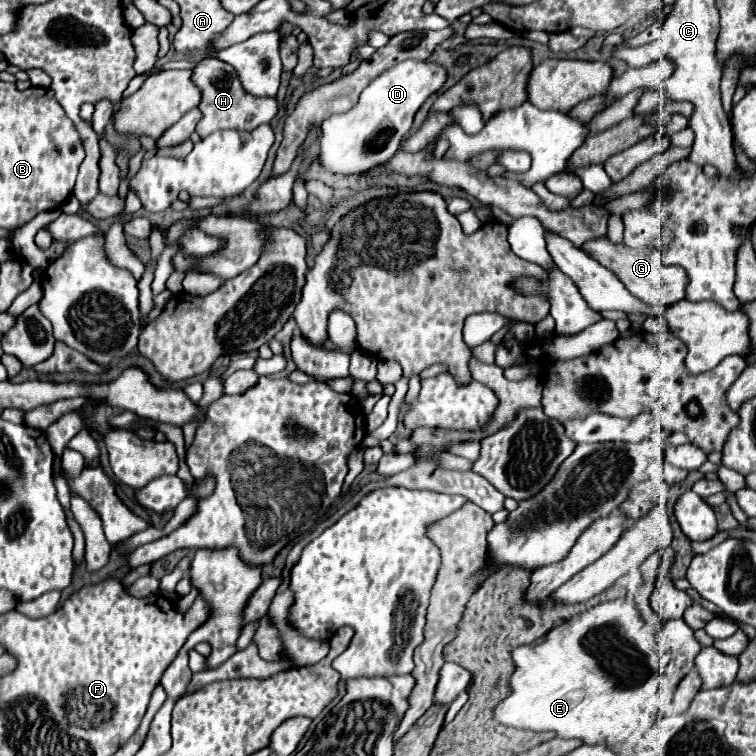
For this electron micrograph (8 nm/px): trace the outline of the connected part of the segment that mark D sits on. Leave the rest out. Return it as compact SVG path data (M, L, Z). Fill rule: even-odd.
M406 60L402 64L396 64L394 68L390 68L376 80L372 80L362 90L360 100L352 110L334 114L322 122L322 140L320 140L320 156L318 156L320 168L326 172L332 172L332 174L350 174L350 172L360 172L358 170L360 166L374 168L374 166L388 162L398 152L404 134L412 128L414 114L418 112L418 108L444 82L446 82L446 70L442 66L432 64L432 62L418 62L418 60Z

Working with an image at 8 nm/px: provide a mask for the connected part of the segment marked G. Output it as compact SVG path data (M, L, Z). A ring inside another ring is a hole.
M606 236L588 240L586 244L582 244L582 250L588 252L592 258L596 258L600 264L604 264L608 270L612 270L634 296L638 296L650 306L668 306L684 298L688 282L686 272L678 266L664 266L662 252L658 252L656 248L626 248L624 242L614 244Z

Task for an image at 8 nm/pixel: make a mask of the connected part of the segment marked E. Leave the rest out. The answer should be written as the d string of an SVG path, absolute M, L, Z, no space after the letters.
M634 596L616 598L596 604L572 618L558 622L546 636L534 644L512 650L514 674L510 676L510 694L494 710L494 720L522 730L546 732L552 730L560 738L576 738L584 744L604 744L608 748L622 744L636 730L646 730L646 710L652 710L656 696L658 654L654 650L654 632L646 626Z

